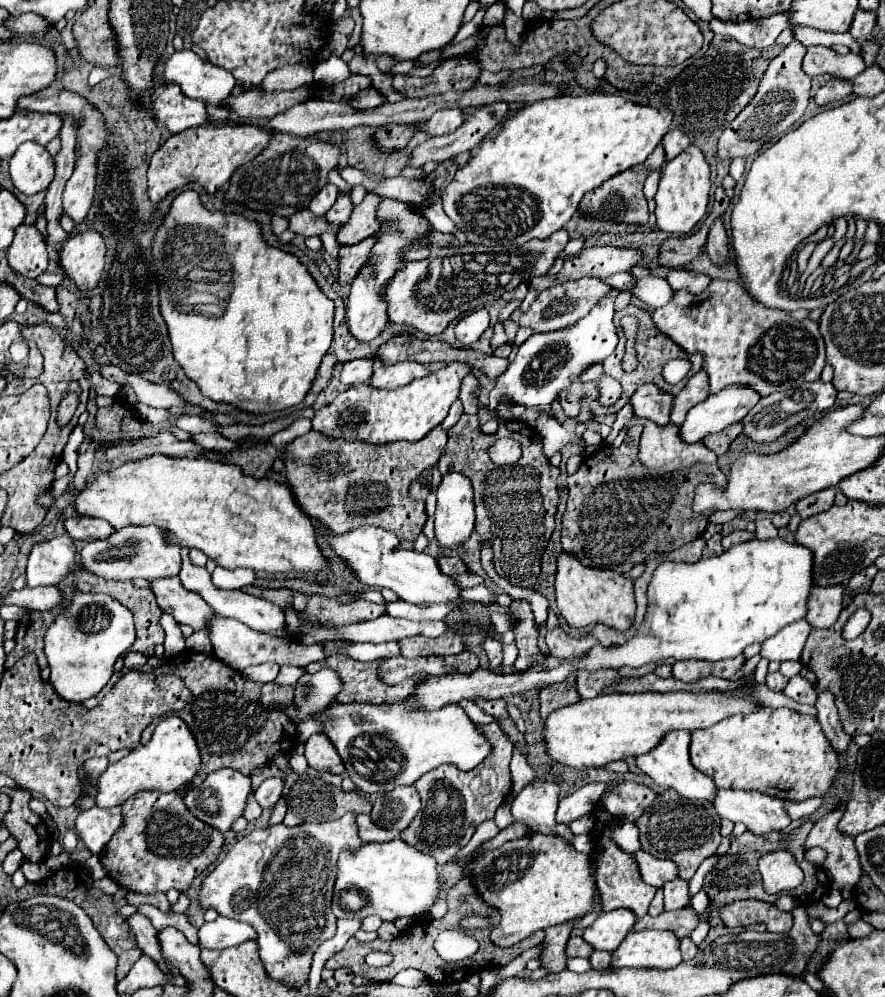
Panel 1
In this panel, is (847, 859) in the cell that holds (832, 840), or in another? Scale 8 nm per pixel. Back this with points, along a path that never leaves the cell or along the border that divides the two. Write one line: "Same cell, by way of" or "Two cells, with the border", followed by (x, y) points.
Same cell, by way of (844, 849)

